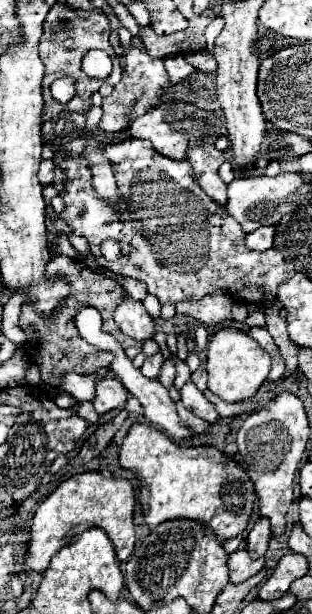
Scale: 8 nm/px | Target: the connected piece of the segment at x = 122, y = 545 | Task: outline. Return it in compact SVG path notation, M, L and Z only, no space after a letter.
M83 472L67 478L53 490L37 508L31 524L29 556L27 566L35 572L43 572L49 566L49 560L69 544L71 536L83 532L85 528L99 526L111 538L117 558L123 562L131 556L135 546L135 526L133 526L133 508L135 508L135 490L133 484L125 478L105 478L101 472Z

